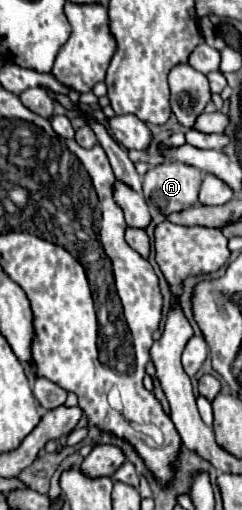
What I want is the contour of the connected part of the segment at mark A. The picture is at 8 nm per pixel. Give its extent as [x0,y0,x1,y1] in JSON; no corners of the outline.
[143,162,201,216]

